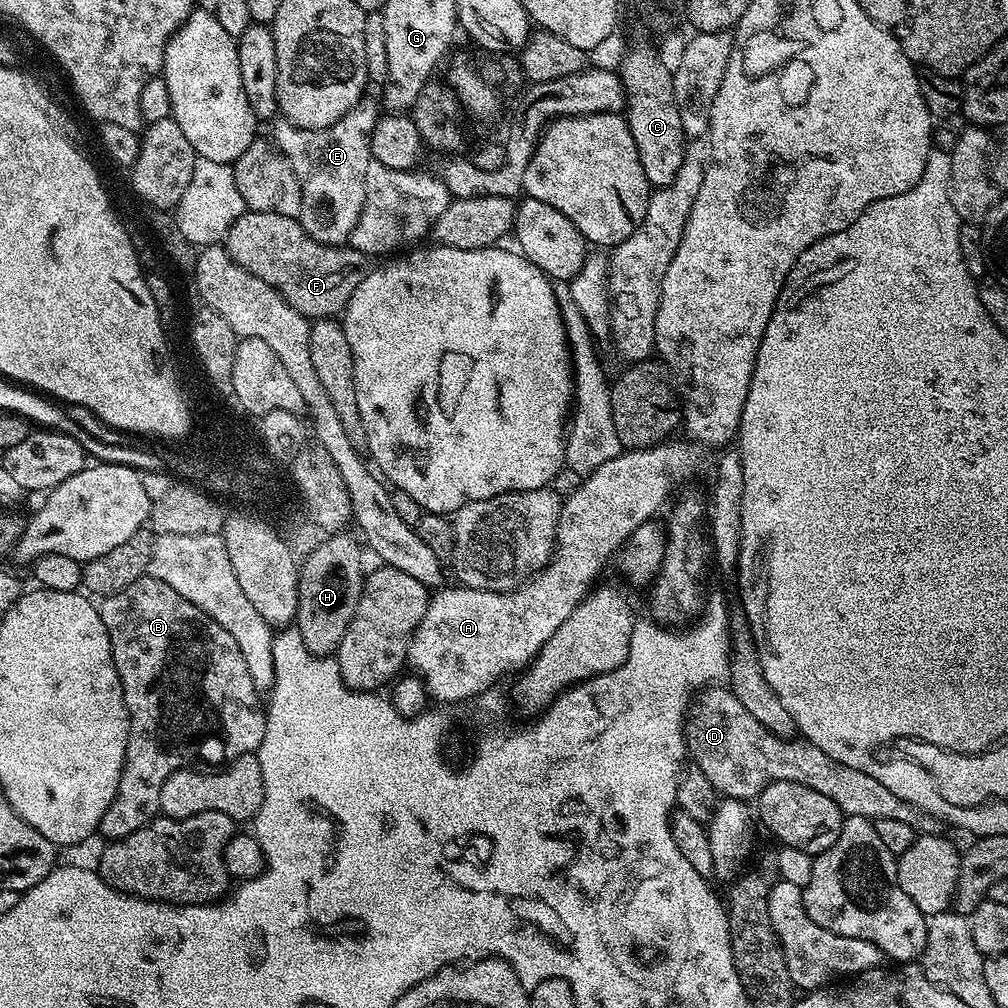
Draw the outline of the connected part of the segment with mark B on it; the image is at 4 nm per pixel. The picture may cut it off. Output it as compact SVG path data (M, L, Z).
M147 574L139 576L133 584L126 586L126 590L118 590L118 594L103 597L99 601L98 607L102 618L102 626L106 626L106 630L110 634L114 666L118 670L118 678L122 682L124 701L128 711L128 741L126 742L122 774L118 778L118 790L114 794L114 802L110 802L106 814L102 814L102 822L98 829L99 835L104 835L103 839L111 842L126 838L126 834L134 834L134 830L138 830L156 819L160 812L162 782L166 782L166 778L170 778L170 774L174 774L178 769L193 766L220 766L225 762L234 761L240 756L253 755L259 749L264 737L266 708L262 703L261 693L255 690L253 679L250 678L249 667L246 666L245 659L242 658L238 642L218 622L208 617L198 606L187 601L181 594L178 594L177 590L171 589L165 582L160 582L158 578Z

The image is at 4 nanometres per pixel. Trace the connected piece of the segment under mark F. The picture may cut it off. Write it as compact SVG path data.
M245 210L234 222L234 226L230 226L226 247L232 260L238 262L238 266L276 288L284 295L285 302L294 306L294 310L298 310L298 314L309 318L339 317L350 302L350 294L358 290L358 282L362 282L362 278L370 271L369 257L363 256L351 246L320 244L314 238L310 238L310 234L306 234L297 217L286 214Z

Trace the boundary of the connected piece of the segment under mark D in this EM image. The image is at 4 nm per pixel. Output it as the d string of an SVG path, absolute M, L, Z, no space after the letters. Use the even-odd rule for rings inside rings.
M712 686L704 694L700 705L698 700L687 721L686 743L691 763L702 770L706 778L710 778L714 790L721 797L752 802L767 784L776 780L793 780L802 786L810 786L810 790L818 790L818 794L826 794L826 798L830 798L830 802L834 802L845 817L857 816L873 822L894 818L924 834L937 831L935 816L921 812L910 802L898 798L898 794L894 794L894 790L886 790L878 778L870 778L870 774L862 774L862 770L854 770L854 766L846 766L846 762L830 758L818 750L818 746L803 738L784 739L768 732L766 726L762 726L742 706L730 687Z

